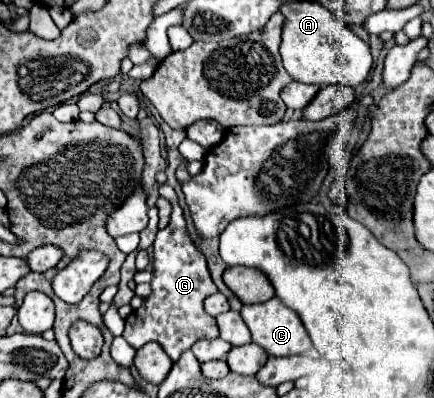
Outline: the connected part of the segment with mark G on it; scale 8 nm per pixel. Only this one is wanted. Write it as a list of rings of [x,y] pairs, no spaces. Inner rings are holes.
[[[162,184],[160,196],[172,202],[172,216],[170,224],[156,234],[152,244],[152,292],[144,298],[144,304],[126,318],[126,330],[122,336],[132,348],[140,348],[146,342],[158,342],[172,360],[178,360],[180,354],[188,350],[196,340],[218,336],[216,320],[204,310],[204,298],[214,294],[218,288],[210,278],[204,254],[196,248],[186,230],[186,220],[182,216],[176,192],[168,184]]]

